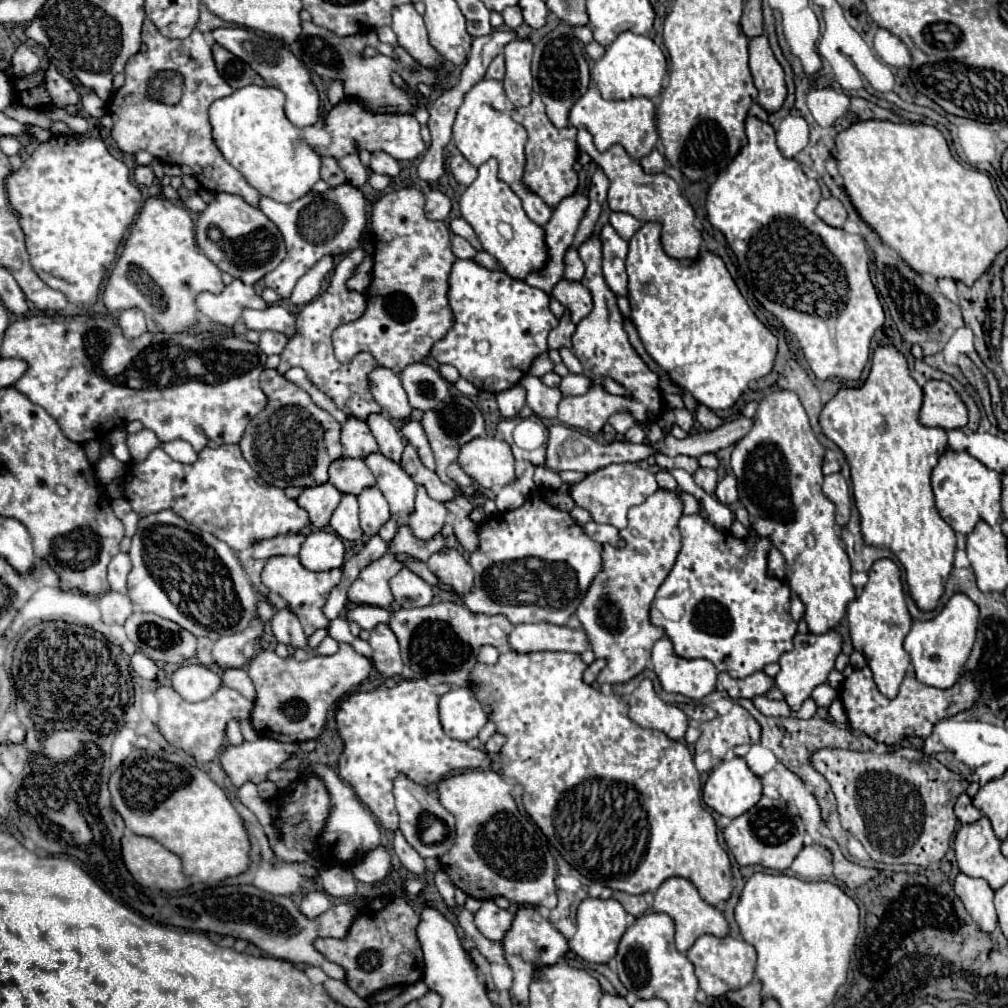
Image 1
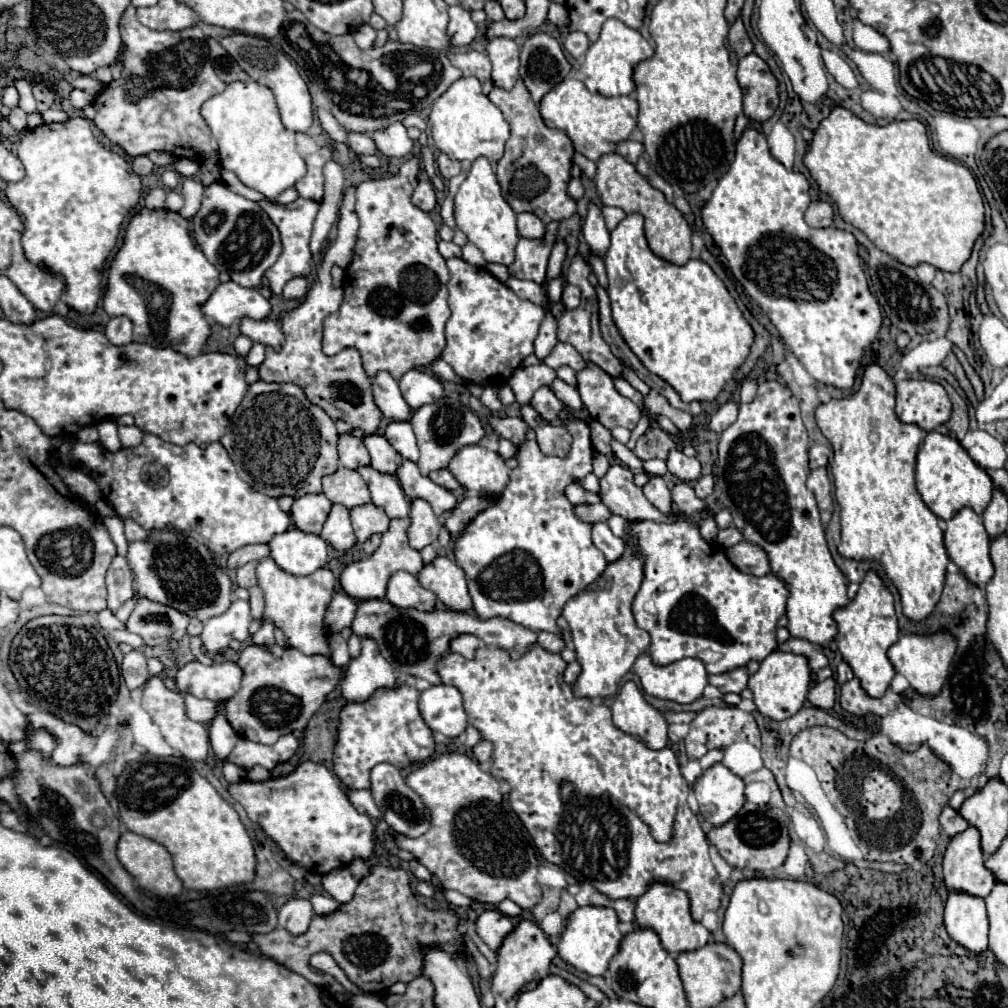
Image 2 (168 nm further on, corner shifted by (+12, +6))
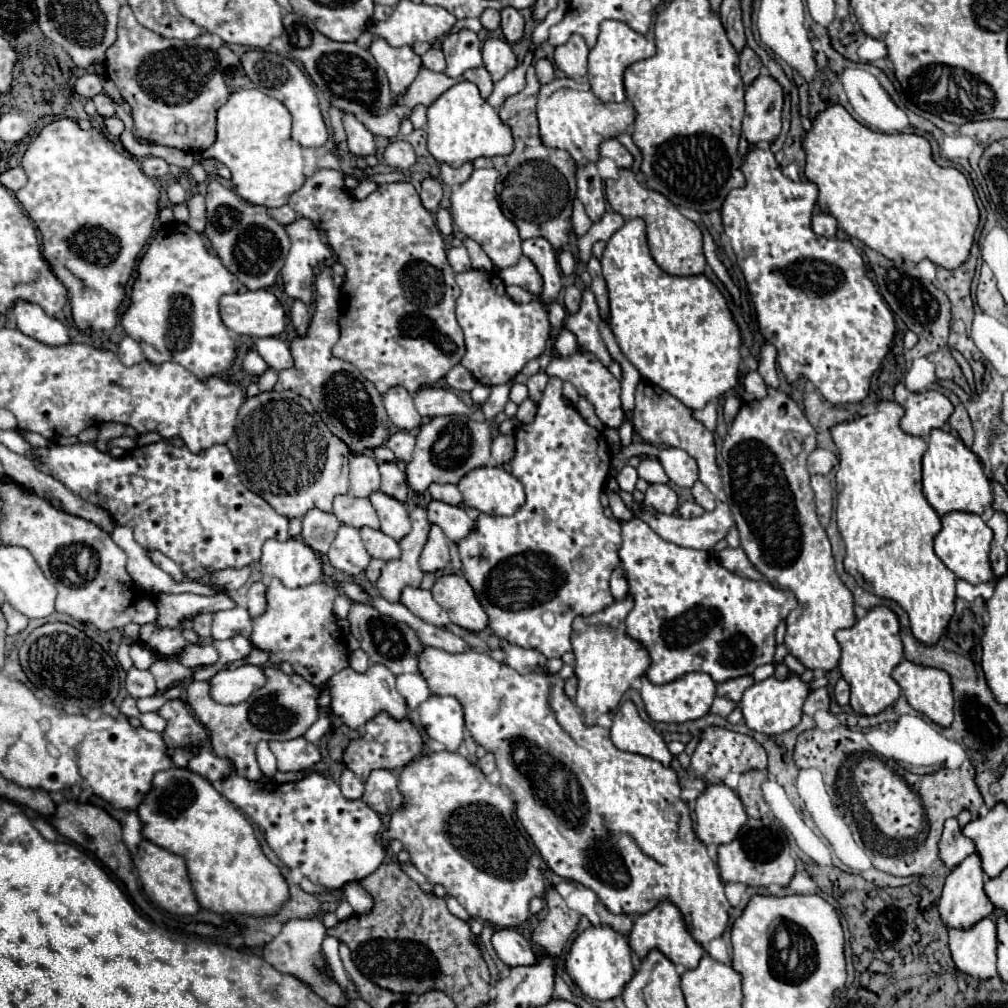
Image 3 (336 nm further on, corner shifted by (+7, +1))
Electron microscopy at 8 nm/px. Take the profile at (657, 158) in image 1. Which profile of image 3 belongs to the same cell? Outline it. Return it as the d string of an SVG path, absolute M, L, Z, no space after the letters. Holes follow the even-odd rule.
M605 139L599 145L599 155L601 157L611 157L621 169L631 167L631 163L633 163L633 157L629 155L629 151L617 139Z

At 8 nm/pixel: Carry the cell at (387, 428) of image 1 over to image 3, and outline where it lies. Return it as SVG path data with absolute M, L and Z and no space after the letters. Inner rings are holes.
M383 463L379 465L381 471L381 491L401 503L405 503L407 499L407 481L405 481L405 473L399 469L397 463Z

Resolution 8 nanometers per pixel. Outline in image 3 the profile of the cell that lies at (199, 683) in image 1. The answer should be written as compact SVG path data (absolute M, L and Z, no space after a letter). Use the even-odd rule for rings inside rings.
M257 665L219 671L211 679L211 697L221 705L237 705L265 685L265 673Z

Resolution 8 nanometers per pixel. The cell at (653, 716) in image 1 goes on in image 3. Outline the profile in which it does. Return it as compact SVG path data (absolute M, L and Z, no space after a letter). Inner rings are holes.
M625 701L613 715L613 725L611 725L611 741L617 749L637 753L651 757L665 767L671 763L673 755L667 749L667 743L663 737L649 725L645 723L635 705L631 701Z

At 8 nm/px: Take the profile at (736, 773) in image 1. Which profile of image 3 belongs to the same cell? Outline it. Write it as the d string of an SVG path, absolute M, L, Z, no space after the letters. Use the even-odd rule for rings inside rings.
M723 783L707 787L695 801L695 835L703 845L733 841L745 821L741 799Z

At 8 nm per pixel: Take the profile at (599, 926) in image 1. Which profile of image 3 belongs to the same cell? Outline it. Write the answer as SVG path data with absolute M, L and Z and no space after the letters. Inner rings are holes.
M607 925L589 927L573 941L567 961L565 961L565 969L569 977L573 979L573 983L581 989L581 993L597 1001L619 997L635 973L633 959L631 959L631 947L627 945L621 933L613 931Z

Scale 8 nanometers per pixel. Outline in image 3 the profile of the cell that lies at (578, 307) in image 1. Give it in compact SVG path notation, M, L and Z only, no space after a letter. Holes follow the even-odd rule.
M569 285L569 287L565 289L563 303L565 303L565 309L567 309L567 313L577 313L577 309L579 309L579 303L581 303L581 291L579 291L575 285Z

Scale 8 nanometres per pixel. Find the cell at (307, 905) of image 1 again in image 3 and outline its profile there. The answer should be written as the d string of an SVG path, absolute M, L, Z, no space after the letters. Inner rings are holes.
M295 919L283 925L281 933L263 949L263 959L275 967L281 973L289 973L293 977L297 977L301 983L305 983L309 989L313 989L313 993L317 993L323 1001L327 1001L329 1005L335 1007L343 1007L347 1003L339 983L327 975L327 957L321 949L323 939L327 937L327 929L319 919Z

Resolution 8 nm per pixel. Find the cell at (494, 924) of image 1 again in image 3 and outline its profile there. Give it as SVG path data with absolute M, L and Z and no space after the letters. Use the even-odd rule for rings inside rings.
M501 929L493 935L493 947L507 967L537 965L537 957L525 937L511 929Z

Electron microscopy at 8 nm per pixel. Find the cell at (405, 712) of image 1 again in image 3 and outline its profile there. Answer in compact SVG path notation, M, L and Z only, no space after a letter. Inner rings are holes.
M379 713L365 725L365 733L359 739L351 741L351 745L345 749L343 761L365 783L373 769L401 769L409 761L413 761L421 753L421 749L423 749L421 733L413 727L409 719L395 721L387 713Z

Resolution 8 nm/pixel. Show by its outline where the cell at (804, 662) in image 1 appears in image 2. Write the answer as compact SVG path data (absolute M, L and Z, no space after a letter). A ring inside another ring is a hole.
M772 652L766 660L760 662L760 670L750 678L748 688L754 692L754 704L760 714L772 720L784 720L794 716L806 702L810 684L810 664L802 654L792 652Z

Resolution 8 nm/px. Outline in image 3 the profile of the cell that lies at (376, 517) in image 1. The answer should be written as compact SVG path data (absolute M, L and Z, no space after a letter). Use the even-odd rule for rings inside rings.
M363 527L361 529L361 537L363 537L363 543L365 543L365 549L371 557L375 559L383 559L383 561L393 561L401 555L399 551L399 543L391 537L387 537L383 531L377 531L377 529L369 529L369 527Z

